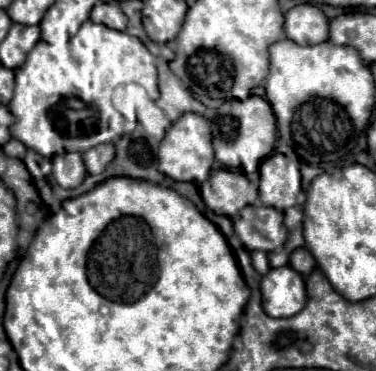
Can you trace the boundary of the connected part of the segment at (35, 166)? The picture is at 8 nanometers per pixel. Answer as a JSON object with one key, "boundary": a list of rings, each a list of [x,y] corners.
{"boundary":[[[31,149],[27,150],[23,161],[27,165],[27,170],[35,180],[46,178],[51,173],[51,159],[42,157]]]}

